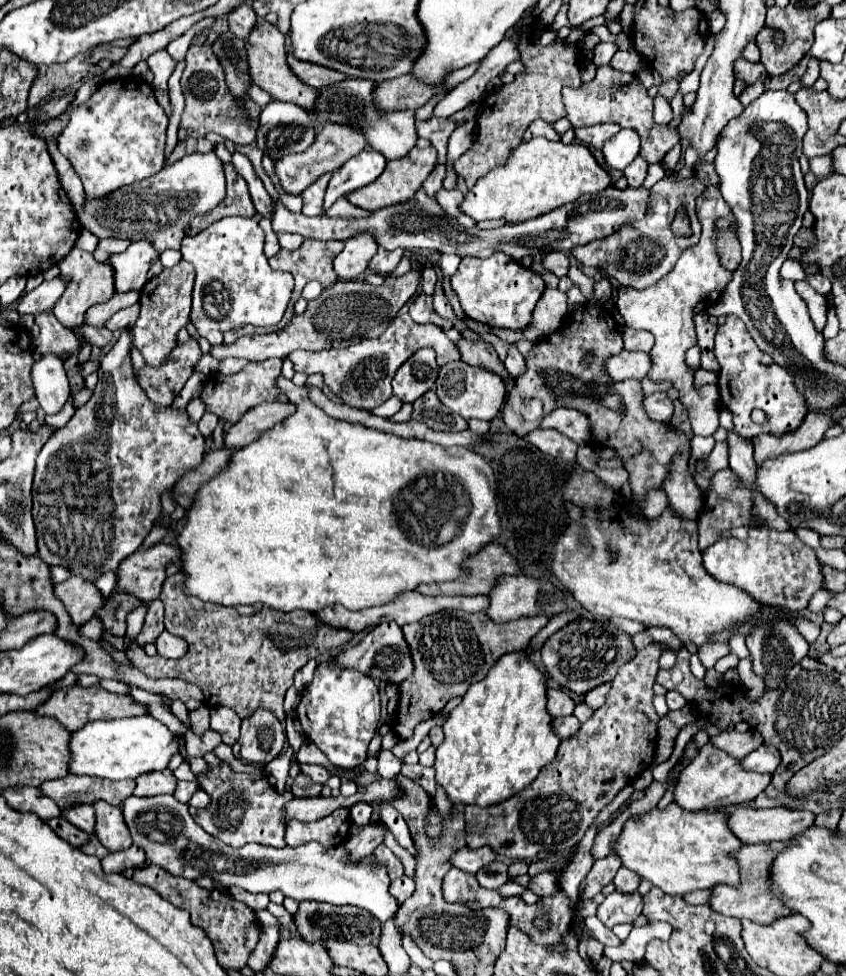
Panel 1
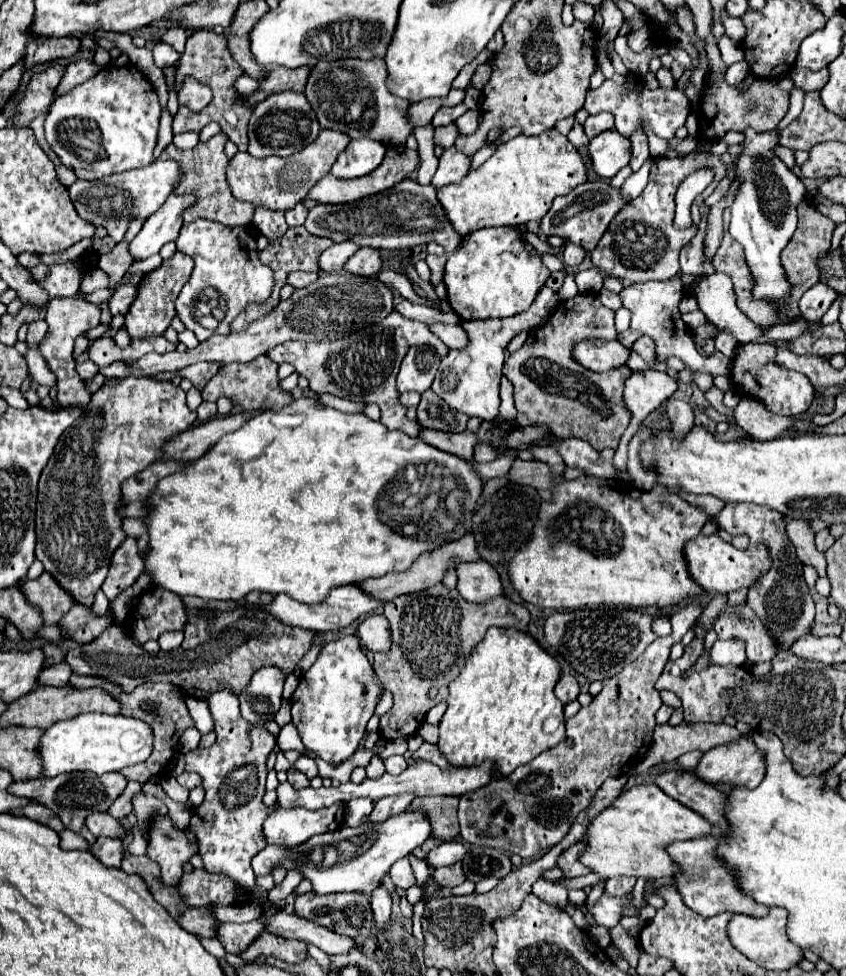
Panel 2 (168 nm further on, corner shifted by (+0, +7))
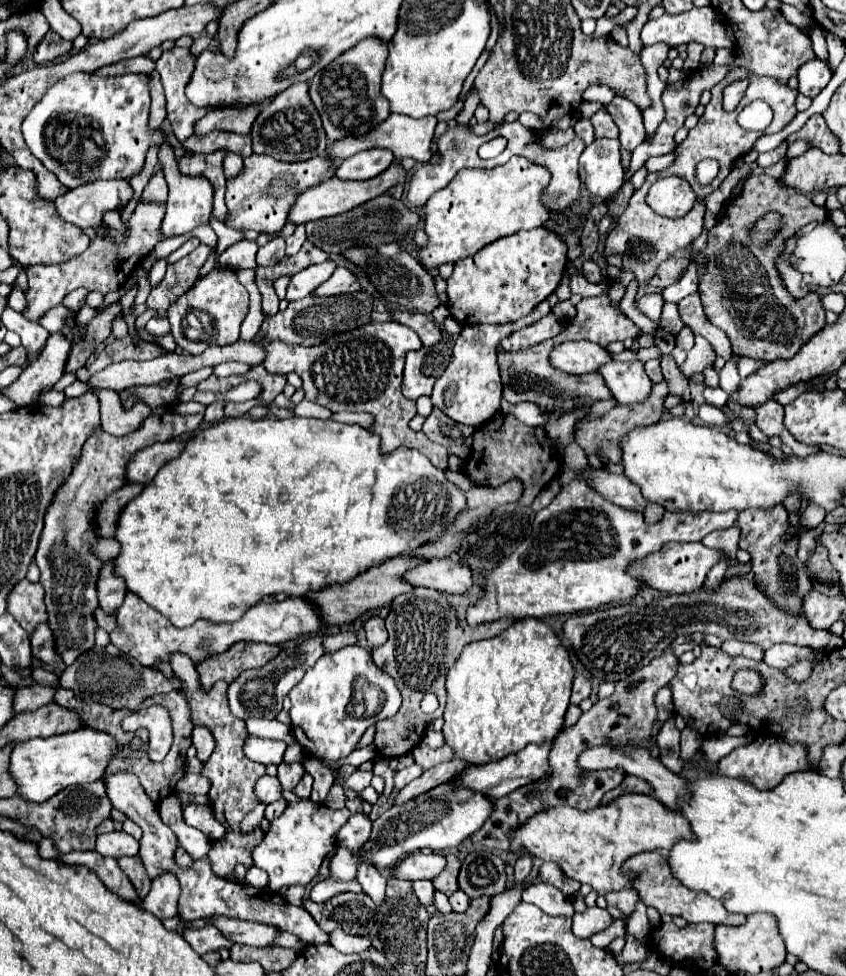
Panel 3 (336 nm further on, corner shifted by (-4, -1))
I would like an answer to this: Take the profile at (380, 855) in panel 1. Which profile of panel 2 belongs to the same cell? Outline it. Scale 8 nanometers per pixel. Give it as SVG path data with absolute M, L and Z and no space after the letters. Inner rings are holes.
M408 858L398 860L398 862L390 868L390 876L392 876L394 886L404 888L404 890L416 884L416 878L414 878L414 872L412 872L412 866L410 866L410 860L408 860Z

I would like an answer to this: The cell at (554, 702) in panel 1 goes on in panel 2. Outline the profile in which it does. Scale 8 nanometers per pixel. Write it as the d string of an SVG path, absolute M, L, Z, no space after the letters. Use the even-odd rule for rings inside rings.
M564 674L560 678L560 682L556 684L556 696L560 698L560 702L568 704L570 700L576 700L576 696L580 694L580 684L572 674Z

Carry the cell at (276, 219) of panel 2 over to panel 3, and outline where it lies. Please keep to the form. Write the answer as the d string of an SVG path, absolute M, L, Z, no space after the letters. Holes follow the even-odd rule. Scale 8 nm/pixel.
M274 238L272 242L268 242L266 246L262 246L256 254L256 264L258 266L272 266L276 262L280 262L284 258L286 252L286 240L284 238Z

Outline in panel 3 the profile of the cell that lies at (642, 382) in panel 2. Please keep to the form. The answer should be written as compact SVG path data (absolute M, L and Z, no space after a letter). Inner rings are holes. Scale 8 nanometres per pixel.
M640 360L632 362L608 362L600 368L600 374L604 376L608 388L612 390L612 396L618 400L618 404L642 404L646 396L650 396L654 382L646 376L644 364Z

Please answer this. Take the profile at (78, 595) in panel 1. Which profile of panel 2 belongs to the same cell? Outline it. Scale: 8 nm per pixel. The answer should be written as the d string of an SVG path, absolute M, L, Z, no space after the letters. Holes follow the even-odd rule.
M42 572L36 580L24 580L20 584L20 590L28 604L40 608L42 620L46 626L56 626L58 620L70 610L74 600L54 584L54 578L48 572Z

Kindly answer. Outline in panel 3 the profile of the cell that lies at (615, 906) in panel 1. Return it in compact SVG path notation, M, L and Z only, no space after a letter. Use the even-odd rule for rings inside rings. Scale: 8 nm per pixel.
M586 908L584 912L576 912L574 914L574 924L572 924L572 932L578 936L578 938L590 938L592 934L598 934L602 930L606 930L614 918L608 914L608 910L604 908Z

